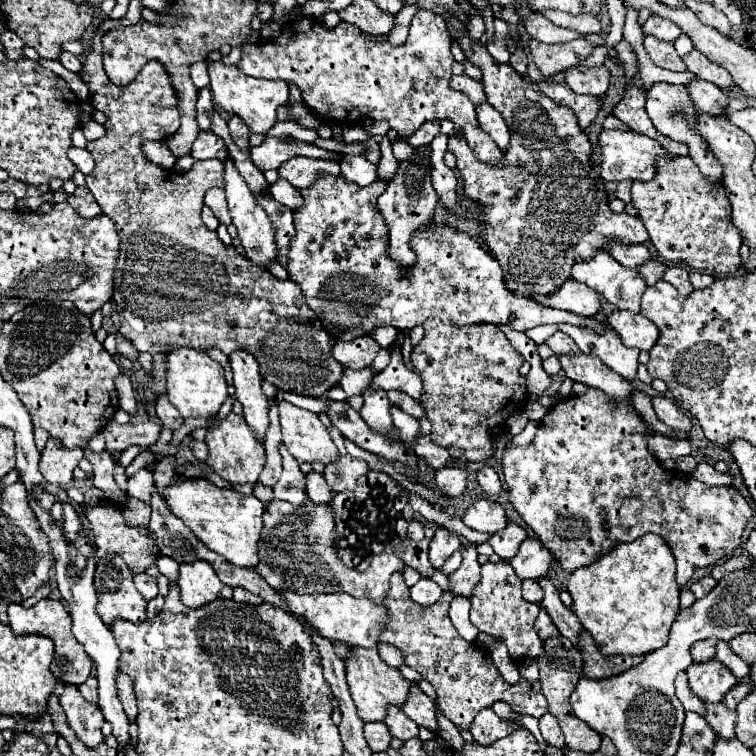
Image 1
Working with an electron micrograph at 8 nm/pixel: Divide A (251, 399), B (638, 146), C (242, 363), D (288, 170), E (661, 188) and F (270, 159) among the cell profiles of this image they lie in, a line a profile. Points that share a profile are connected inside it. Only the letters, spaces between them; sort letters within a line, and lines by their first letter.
A C
B
D
E
F

